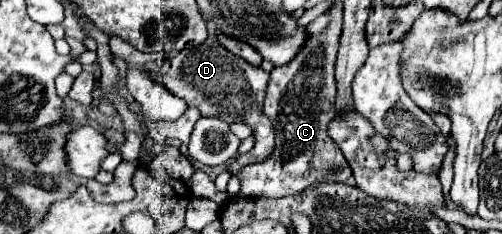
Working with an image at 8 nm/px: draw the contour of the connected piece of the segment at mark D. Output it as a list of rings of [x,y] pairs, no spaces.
[[[210,35],[200,47],[182,49],[176,53],[170,53],[168,59],[154,63],[150,69],[152,77],[158,79],[170,93],[184,99],[190,107],[200,109],[202,117],[220,117],[226,123],[246,123],[254,131],[254,147],[245,154],[240,154],[234,159],[229,167],[229,172],[236,176],[236,173],[246,165],[254,161],[264,161],[272,149],[274,149],[274,127],[270,119],[262,113],[266,87],[270,75],[260,69],[252,67],[244,59],[232,55],[226,51],[214,35]]]

